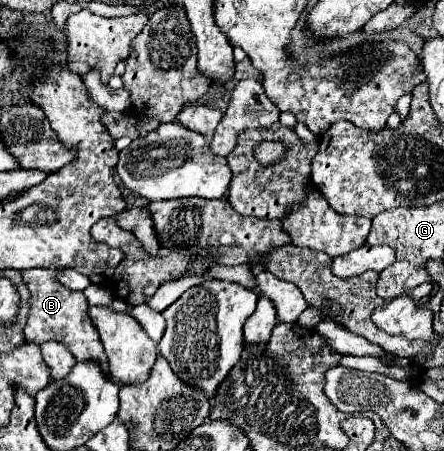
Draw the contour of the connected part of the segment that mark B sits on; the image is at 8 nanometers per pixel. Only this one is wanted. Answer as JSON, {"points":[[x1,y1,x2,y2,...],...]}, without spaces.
{"points":[[29,269,21,271,23,281,31,291,31,311,29,311,29,321,25,325,25,337,31,343,45,343,45,341,61,341,63,345,69,347,73,357,77,361,83,359,95,359,103,365,103,371,109,373,107,369,107,357,99,339,99,333,95,325,91,323,87,315,87,299,83,291,71,291,63,283,57,281,57,273,63,269]]}

